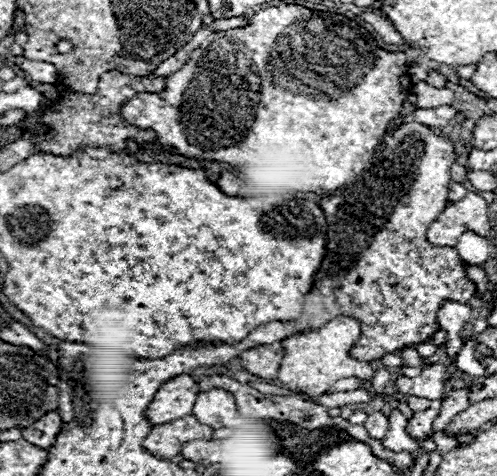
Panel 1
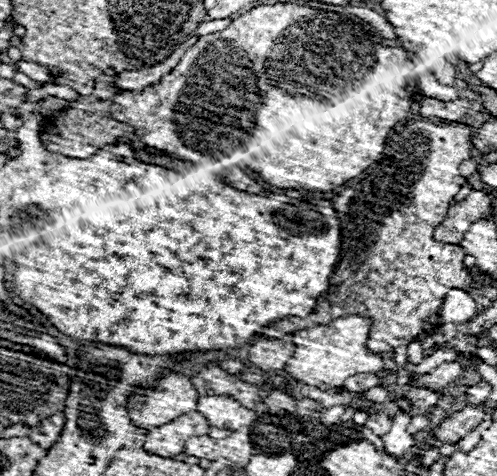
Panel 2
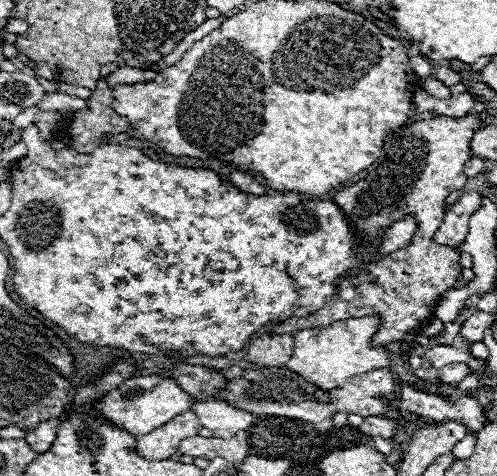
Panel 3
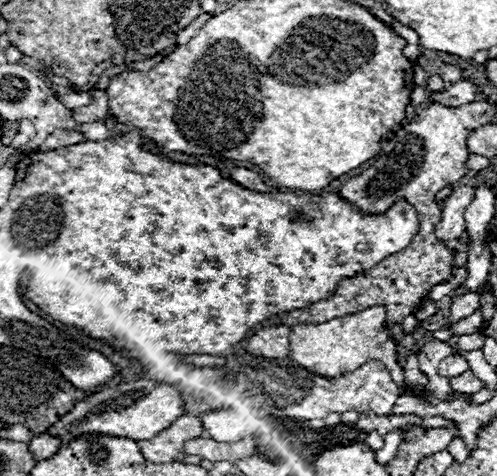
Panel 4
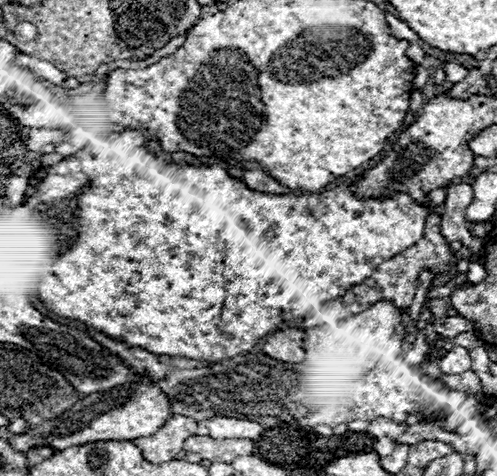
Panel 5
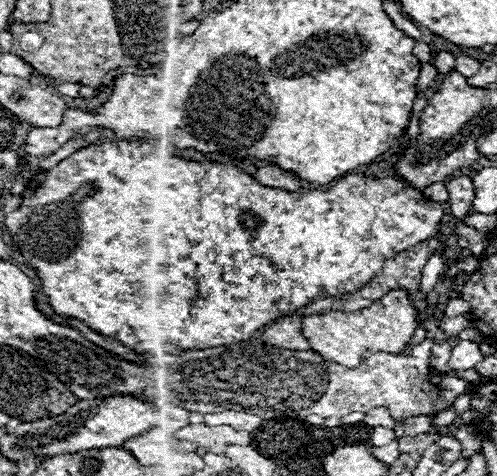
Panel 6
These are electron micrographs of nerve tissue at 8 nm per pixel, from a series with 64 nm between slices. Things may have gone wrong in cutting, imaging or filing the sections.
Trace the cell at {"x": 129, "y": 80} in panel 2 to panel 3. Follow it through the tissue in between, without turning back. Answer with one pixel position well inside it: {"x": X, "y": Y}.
{"x": 127, "y": 75}

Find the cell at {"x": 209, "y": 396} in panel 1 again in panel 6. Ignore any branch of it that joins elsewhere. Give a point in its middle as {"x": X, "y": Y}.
{"x": 240, "y": 421}

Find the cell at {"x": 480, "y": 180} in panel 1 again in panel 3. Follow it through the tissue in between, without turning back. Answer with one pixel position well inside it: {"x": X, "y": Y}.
{"x": 495, "y": 174}

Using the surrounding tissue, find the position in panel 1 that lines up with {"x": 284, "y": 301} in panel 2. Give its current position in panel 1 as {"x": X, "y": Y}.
{"x": 280, "y": 303}

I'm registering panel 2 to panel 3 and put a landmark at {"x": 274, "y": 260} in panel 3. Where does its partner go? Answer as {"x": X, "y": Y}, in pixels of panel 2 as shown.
{"x": 278, "y": 258}

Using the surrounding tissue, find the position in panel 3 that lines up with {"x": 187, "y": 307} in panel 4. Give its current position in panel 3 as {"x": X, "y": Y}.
{"x": 192, "y": 311}

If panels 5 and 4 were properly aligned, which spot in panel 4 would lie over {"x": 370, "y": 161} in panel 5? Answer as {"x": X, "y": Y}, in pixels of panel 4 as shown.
{"x": 370, "y": 160}

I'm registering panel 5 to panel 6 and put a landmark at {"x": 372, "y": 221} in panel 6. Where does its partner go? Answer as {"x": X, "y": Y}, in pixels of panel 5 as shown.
{"x": 367, "y": 224}

